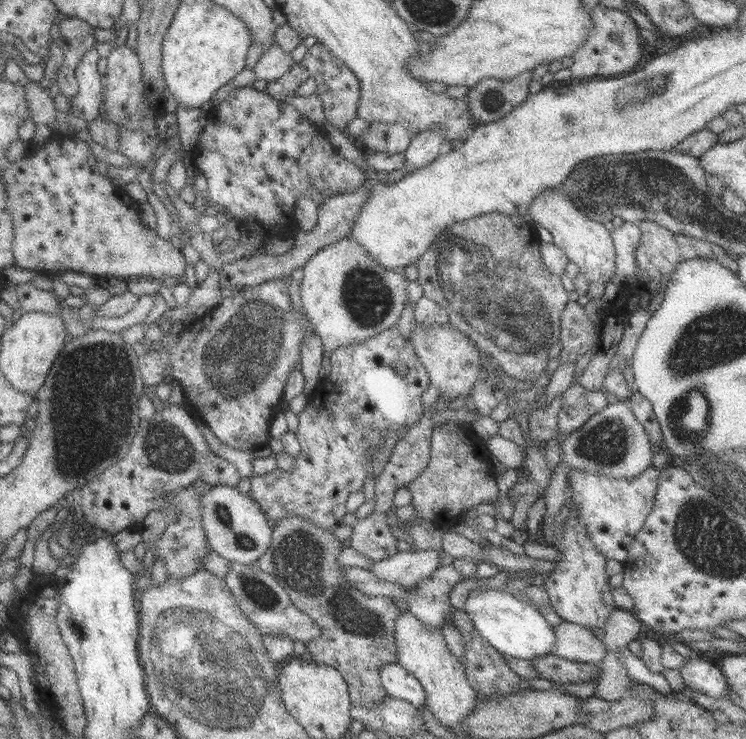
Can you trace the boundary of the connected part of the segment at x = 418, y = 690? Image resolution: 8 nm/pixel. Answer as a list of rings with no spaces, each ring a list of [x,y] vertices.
[[[397,662],[382,666],[380,678],[388,695],[406,700],[416,708],[425,706],[425,688],[413,674]]]

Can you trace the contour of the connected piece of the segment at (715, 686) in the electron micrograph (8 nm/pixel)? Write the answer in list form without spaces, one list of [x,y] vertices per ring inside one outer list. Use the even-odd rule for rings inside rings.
[[[699,656],[687,658],[681,666],[681,675],[687,687],[714,698],[726,696],[729,689],[722,670]]]

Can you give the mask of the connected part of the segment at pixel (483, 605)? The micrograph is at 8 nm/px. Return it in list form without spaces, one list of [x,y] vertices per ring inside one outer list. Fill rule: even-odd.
[[[501,589],[488,592],[471,592],[463,609],[473,622],[479,635],[502,655],[530,659],[548,655],[554,646],[553,626],[538,612],[538,609]]]

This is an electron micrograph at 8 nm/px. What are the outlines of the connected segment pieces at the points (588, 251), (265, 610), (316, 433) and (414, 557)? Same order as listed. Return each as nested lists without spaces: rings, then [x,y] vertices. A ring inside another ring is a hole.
[[[560,188],[549,189],[540,193],[529,208],[529,216],[535,226],[546,228],[553,236],[553,243],[564,250],[570,262],[579,266],[588,282],[611,282],[611,274],[616,266],[617,253],[611,232],[603,223],[596,222],[582,212]]]
[[[257,561],[250,564],[231,563],[231,567],[223,578],[232,596],[246,616],[261,630],[263,635],[284,633],[293,641],[308,642],[319,638],[321,628],[308,614],[295,607],[284,588],[277,582],[276,577],[262,570]]]
[[[396,326],[375,334],[372,338],[361,340],[333,350],[331,373],[321,379],[315,388],[314,396],[299,415],[299,427],[295,433],[301,451],[296,458],[296,469],[285,474],[276,469],[270,474],[252,477],[248,494],[261,506],[270,525],[278,525],[288,515],[300,515],[322,529],[330,529],[340,523],[347,513],[346,501],[350,494],[363,490],[364,482],[370,475],[375,479],[372,458],[381,452],[383,436],[389,431],[397,431],[399,438],[423,415],[420,398],[429,388],[431,378],[425,366],[419,361],[415,348],[409,338],[405,338]],[[397,364],[406,364],[408,373],[402,376],[396,372]]]
[[[403,547],[388,558],[372,561],[366,568],[380,580],[412,588],[427,579],[438,567],[441,550],[420,550]]]

